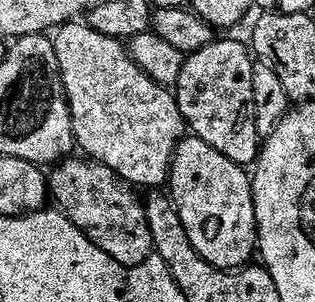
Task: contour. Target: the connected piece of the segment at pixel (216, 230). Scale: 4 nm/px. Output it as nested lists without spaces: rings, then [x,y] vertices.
[[[179,138],[168,167],[168,198],[192,248],[208,264],[221,270],[237,270],[255,257],[258,229],[254,201],[250,195],[251,175],[224,152],[216,152],[204,140]]]

